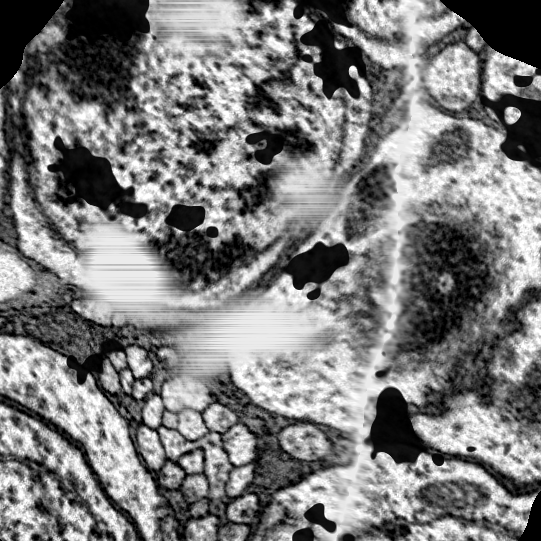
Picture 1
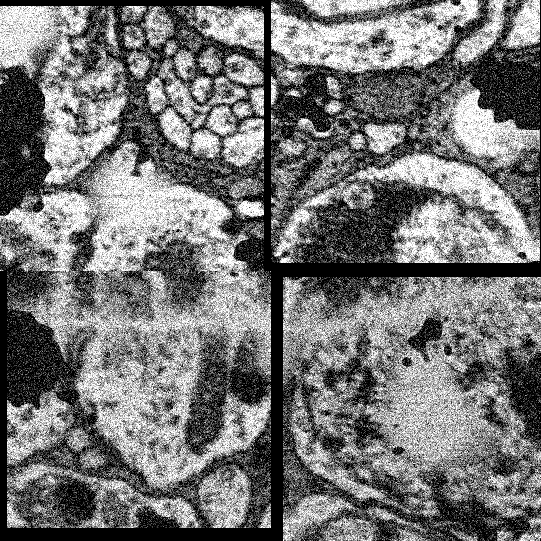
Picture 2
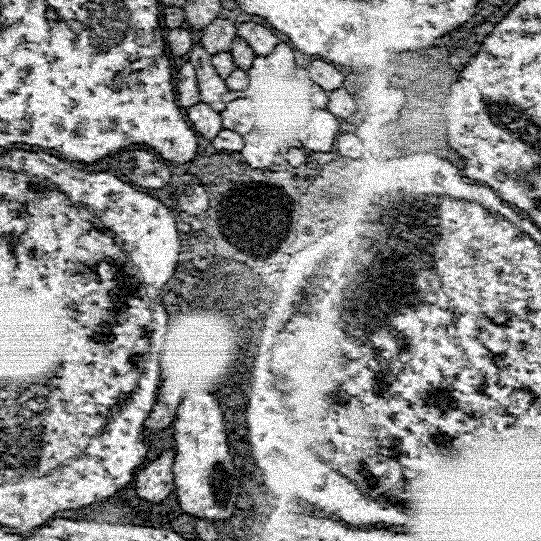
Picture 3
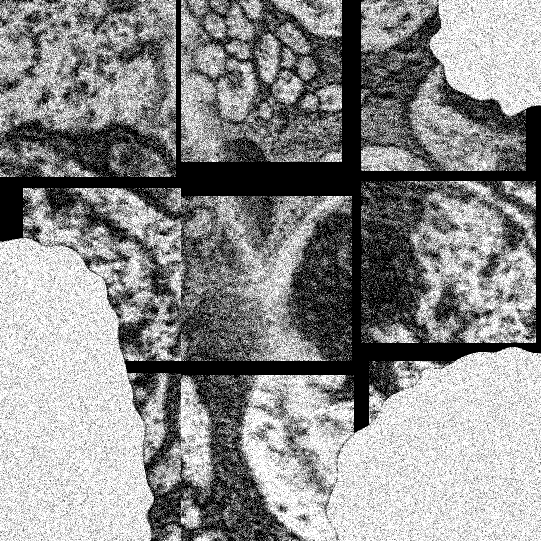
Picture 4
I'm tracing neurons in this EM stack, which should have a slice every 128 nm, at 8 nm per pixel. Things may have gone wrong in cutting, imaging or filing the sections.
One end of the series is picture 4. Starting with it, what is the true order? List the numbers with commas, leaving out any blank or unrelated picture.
4, 3, 2, 1

